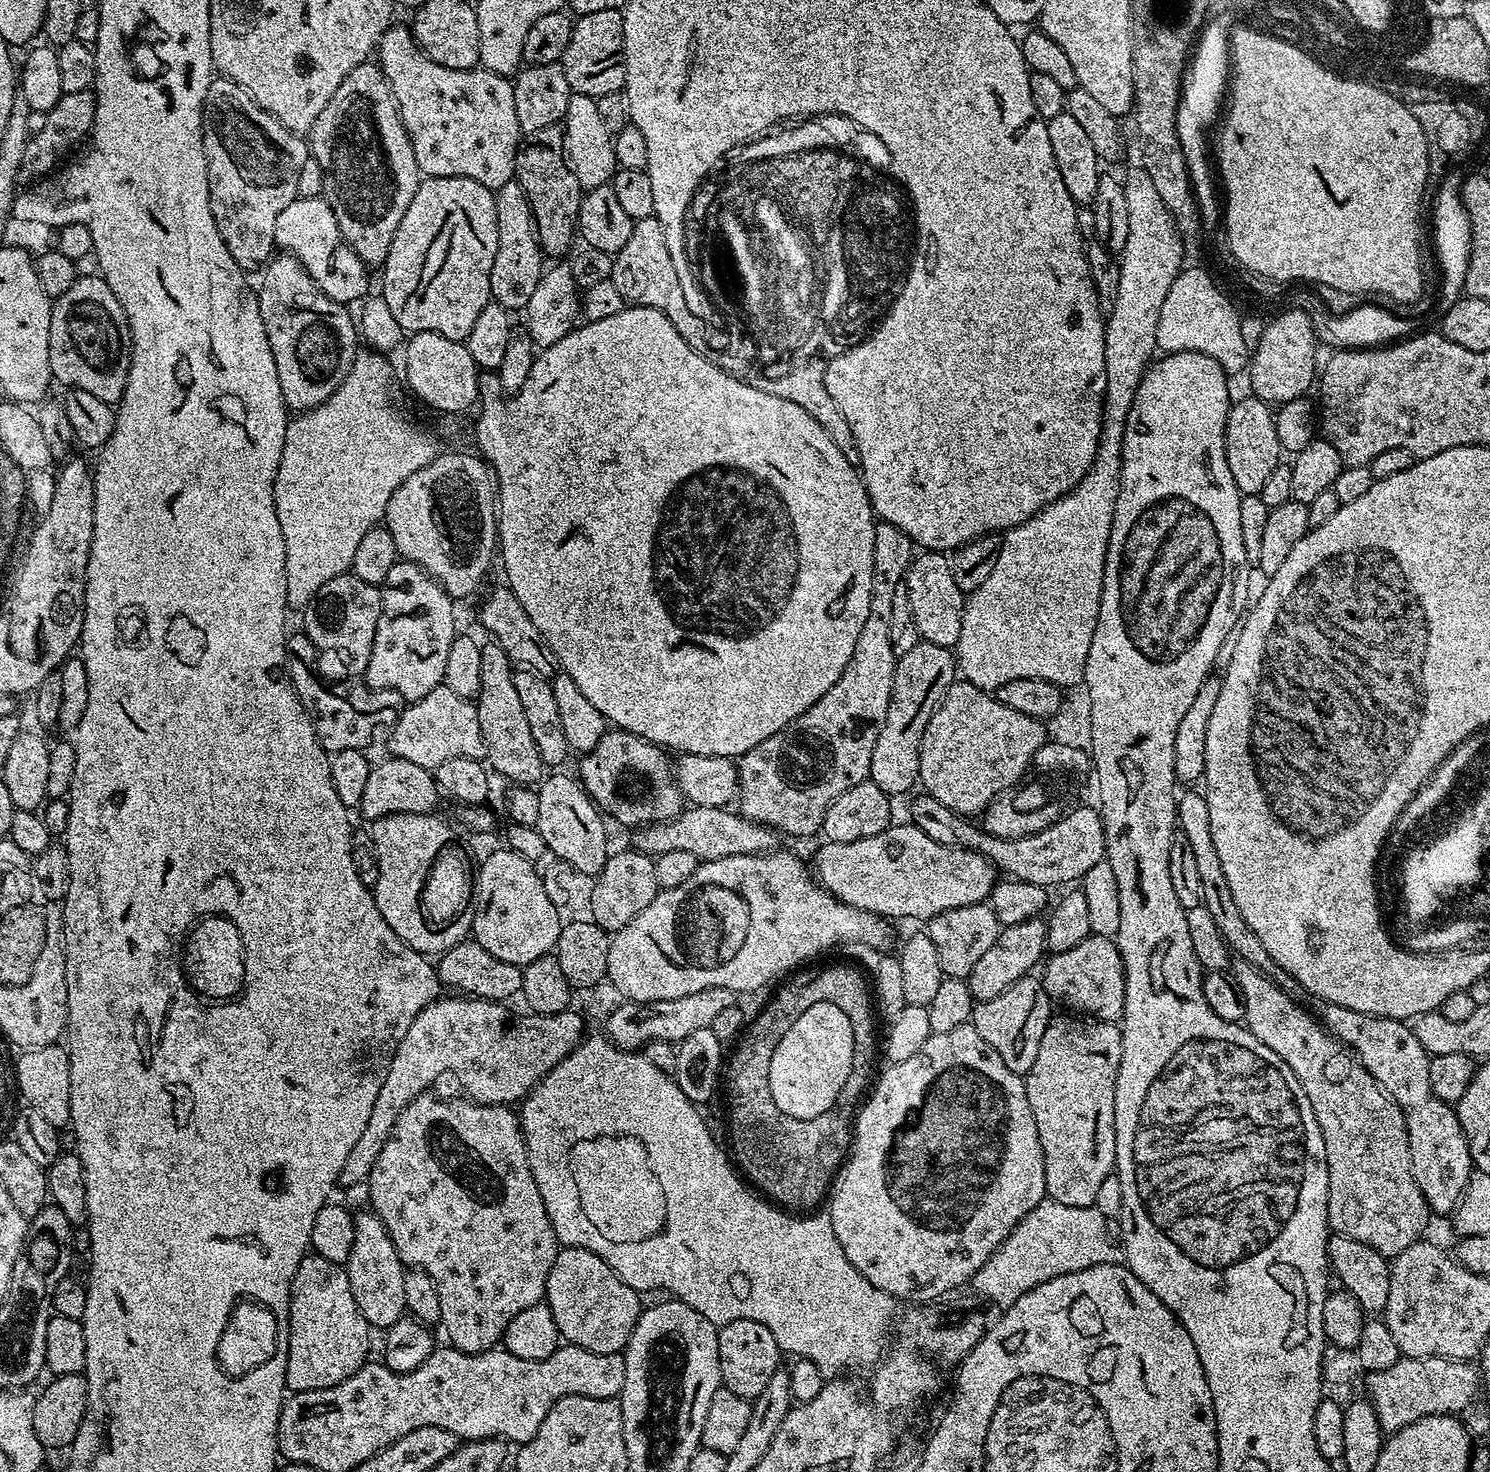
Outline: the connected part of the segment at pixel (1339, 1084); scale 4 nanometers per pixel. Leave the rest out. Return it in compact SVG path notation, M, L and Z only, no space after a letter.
M1243 962L1235 966L1234 975L1244 995L1244 1020L1248 1031L1258 1038L1258 1042L1270 1046L1270 1050L1294 1070L1294 1078L1298 1078L1302 1090L1306 1090L1306 1098L1310 1098L1310 1110L1314 1110L1318 1130L1322 1130L1328 1163L1329 1229L1337 1236L1366 1242L1366 1246L1378 1250L1386 1258L1395 1258L1425 1235L1424 1227L1430 1219L1426 1198L1422 1190L1418 1190L1418 1182L1414 1182L1410 1142L1402 1110L1380 1089L1378 1082L1370 1078L1352 1051L1341 1040L1335 1040L1319 1019L1303 1008L1305 1005L1301 1001L1290 999L1257 968Z

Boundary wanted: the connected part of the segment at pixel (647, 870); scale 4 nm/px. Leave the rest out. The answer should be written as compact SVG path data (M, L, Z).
M627 850L628 852L613 851L608 857L608 861L602 866L602 870L592 881L590 892L590 908L588 916L600 927L601 930L609 934L615 934L622 930L650 902L654 902L658 891L656 879L654 878L655 859L644 855L643 852Z

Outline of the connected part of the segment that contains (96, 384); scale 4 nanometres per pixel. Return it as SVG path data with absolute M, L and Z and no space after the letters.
M103 276L79 277L74 286L66 290L66 294L52 300L48 349L50 370L57 385L64 384L65 389L86 390L86 394L94 394L94 398L102 398L102 402L113 406L119 405L121 398L124 397L128 371L132 365L132 331L122 310L122 302L114 298L114 290L110 290Z

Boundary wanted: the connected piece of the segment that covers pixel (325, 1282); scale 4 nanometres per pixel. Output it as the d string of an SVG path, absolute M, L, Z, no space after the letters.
M315 1254L304 1256L288 1296L287 1391L322 1390L346 1382L369 1359L368 1335L366 1318L358 1310L354 1294L350 1294L347 1267Z

